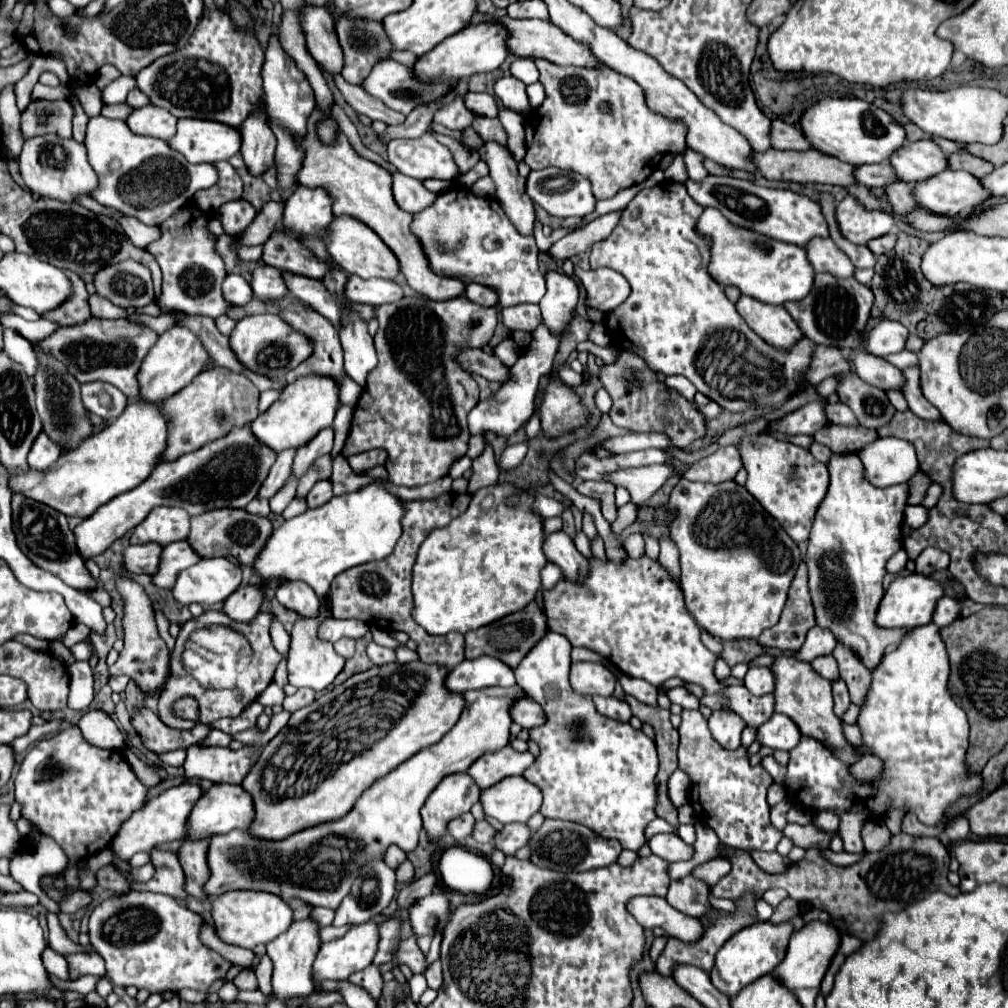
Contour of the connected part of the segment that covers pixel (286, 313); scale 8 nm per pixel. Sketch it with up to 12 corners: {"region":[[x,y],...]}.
{"region":[[286,295],[268,301],[314,341],[286,383],[318,373],[344,377],[342,345],[330,321]]}

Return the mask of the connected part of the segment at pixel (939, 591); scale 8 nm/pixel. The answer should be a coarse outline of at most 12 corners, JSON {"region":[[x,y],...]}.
{"region":[[896,577],[880,601],[880,627],[928,625],[944,585]]}

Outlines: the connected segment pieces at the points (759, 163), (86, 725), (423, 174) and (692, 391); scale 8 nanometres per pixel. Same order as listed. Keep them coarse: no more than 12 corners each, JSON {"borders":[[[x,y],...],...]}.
{"borders":[[[752,151],[764,179],[848,187],[854,165],[818,151]],[[104,711],[84,713],[78,727],[98,749],[122,751],[124,735]],[[430,133],[388,143],[388,161],[414,179],[454,179],[448,147]],[[681,375],[665,379],[665,385],[692,401],[697,393],[692,383]]]}

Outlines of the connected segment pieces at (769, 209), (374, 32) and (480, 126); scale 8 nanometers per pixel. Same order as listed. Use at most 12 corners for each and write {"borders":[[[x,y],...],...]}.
{"borders":[[[706,175],[684,185],[738,227],[804,247],[820,205],[788,189]],[[334,7],[334,29],[346,57],[342,77],[362,85],[388,59],[382,21],[348,17]],[[474,119],[474,131],[486,141],[506,145],[508,135],[498,119]]]}

